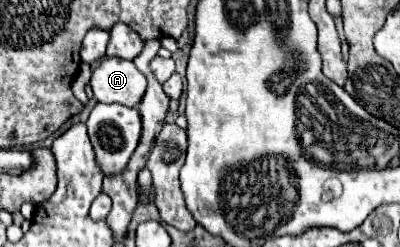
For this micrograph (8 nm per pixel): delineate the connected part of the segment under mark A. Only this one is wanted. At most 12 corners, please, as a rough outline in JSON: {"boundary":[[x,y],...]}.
{"boundary":[[108,58],[92,72],[98,102],[134,108],[146,76],[132,60]]}

